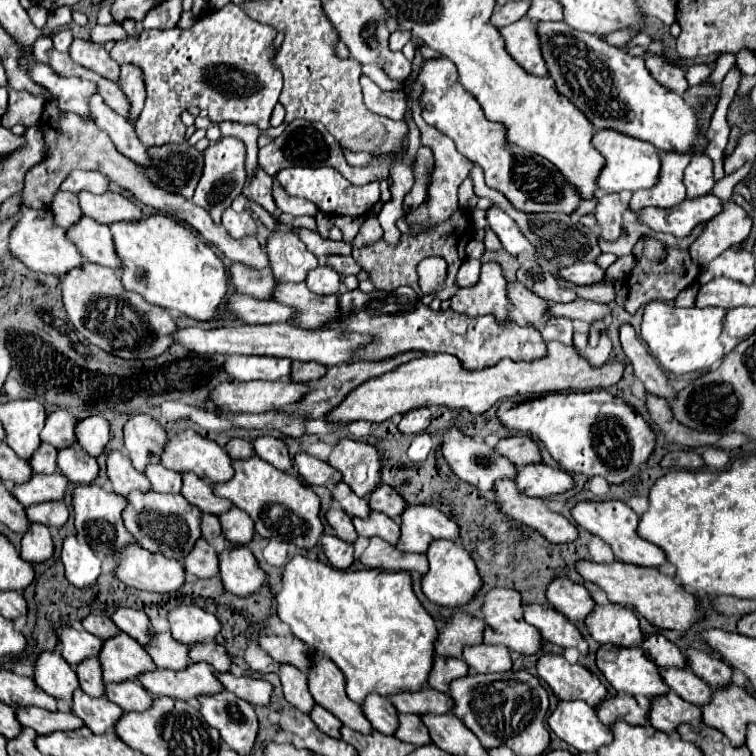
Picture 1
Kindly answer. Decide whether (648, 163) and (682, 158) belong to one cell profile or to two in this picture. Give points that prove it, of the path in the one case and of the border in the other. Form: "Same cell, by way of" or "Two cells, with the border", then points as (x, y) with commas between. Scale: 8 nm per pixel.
Two cells, with the border (633, 193), (636, 190), (648, 189), (656, 185), (656, 182), (658, 181), (659, 171), (661, 168), (659, 151)

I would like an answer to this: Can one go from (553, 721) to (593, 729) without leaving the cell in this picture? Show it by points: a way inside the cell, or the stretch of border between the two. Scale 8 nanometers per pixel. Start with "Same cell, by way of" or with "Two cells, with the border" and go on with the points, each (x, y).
Same cell, by way of (573, 727)

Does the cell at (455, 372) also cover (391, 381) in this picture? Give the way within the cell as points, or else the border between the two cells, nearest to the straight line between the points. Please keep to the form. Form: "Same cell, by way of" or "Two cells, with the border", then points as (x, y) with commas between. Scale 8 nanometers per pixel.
Same cell, by way of (421, 378)

